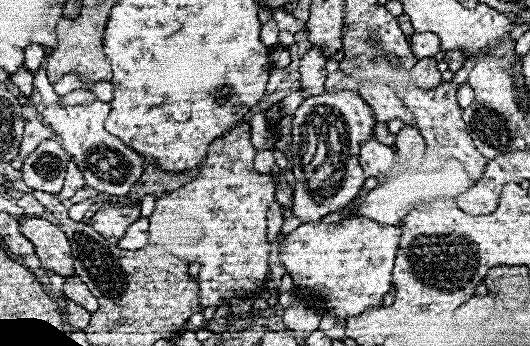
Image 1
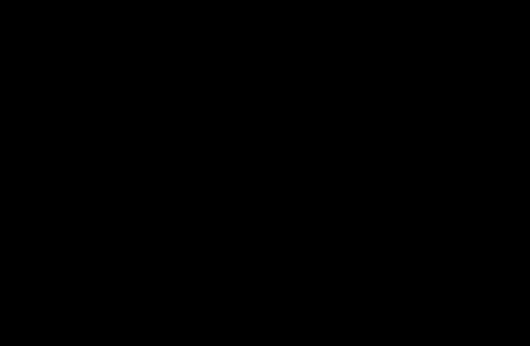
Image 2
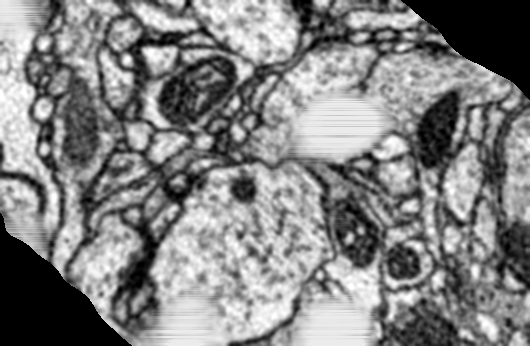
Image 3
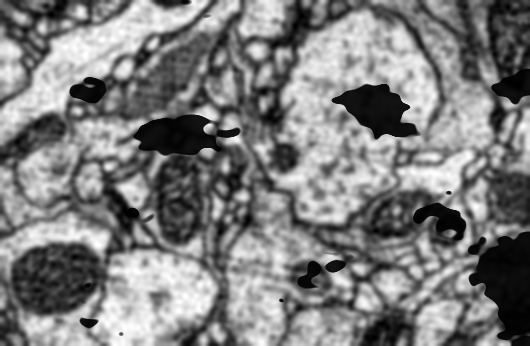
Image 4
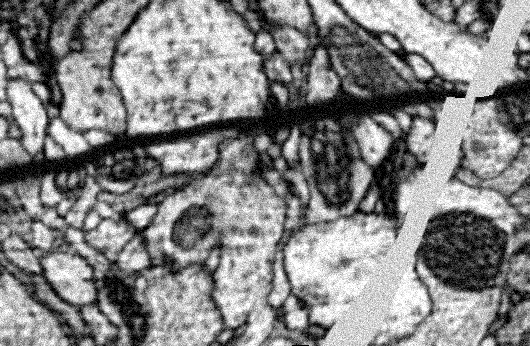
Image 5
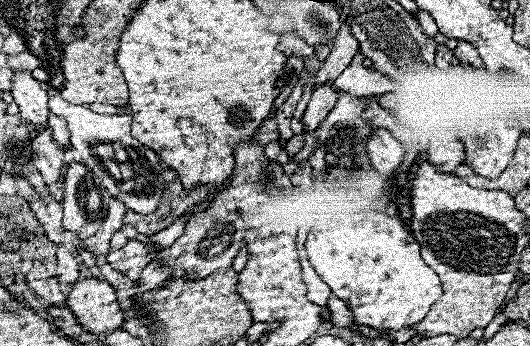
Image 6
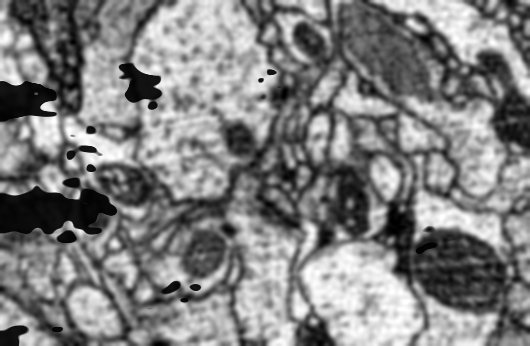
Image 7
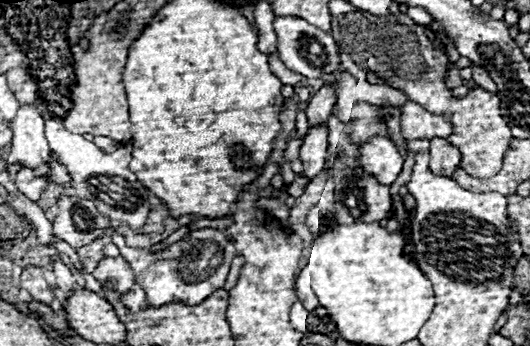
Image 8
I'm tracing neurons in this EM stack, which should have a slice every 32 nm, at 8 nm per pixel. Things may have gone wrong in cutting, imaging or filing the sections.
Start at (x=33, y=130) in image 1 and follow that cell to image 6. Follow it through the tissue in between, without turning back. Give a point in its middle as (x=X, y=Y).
(x=46, y=154)

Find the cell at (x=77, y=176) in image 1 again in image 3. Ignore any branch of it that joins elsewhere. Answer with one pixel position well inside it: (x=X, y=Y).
(x=394, y=235)

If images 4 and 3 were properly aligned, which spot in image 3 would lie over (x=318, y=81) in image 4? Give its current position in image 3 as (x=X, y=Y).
(x=199, y=238)

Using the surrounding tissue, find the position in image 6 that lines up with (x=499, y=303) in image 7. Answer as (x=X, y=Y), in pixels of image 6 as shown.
(x=512, y=265)

